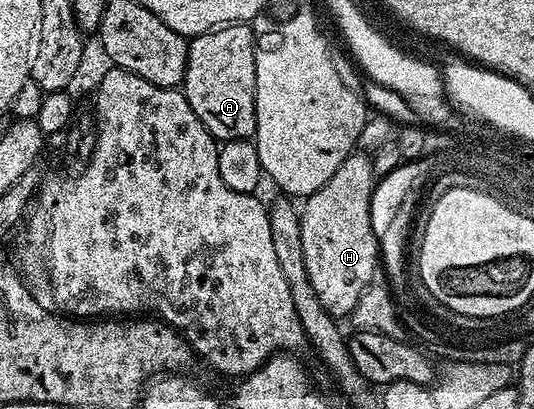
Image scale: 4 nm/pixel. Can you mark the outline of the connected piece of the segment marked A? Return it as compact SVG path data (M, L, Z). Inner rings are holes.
M232 23L229 27L219 27L215 31L206 31L204 35L194 36L187 44L187 68L185 69L185 77L181 84L183 96L189 101L189 105L193 109L193 113L197 113L197 117L205 125L205 129L209 129L209 133L214 135L216 140L226 141L228 139L251 139L255 134L255 126L257 125L257 113L255 112L255 36L254 30L246 23Z

